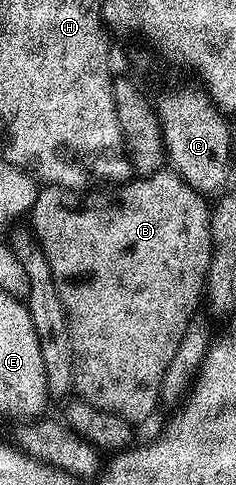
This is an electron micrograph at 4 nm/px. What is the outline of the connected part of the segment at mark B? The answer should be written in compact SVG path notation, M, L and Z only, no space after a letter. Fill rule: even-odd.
M162 169L154 175L133 177L116 185L101 185L86 191L52 185L42 186L38 190L31 212L34 235L32 238L47 257L47 265L51 265L51 277L55 277L55 289L59 289L59 297L63 301L63 309L69 322L73 350L73 385L76 394L95 409L115 413L115 417L123 417L128 423L140 425L144 419L151 418L153 410L159 407L163 373L167 373L167 365L171 365L175 358L179 341L183 341L183 333L187 333L189 323L200 312L197 310L200 307L202 310L205 299L205 284L213 260L213 238L209 228L213 216L210 204L205 204L205 199L206 196L202 192L191 189L191 185L184 183L172 169Z

